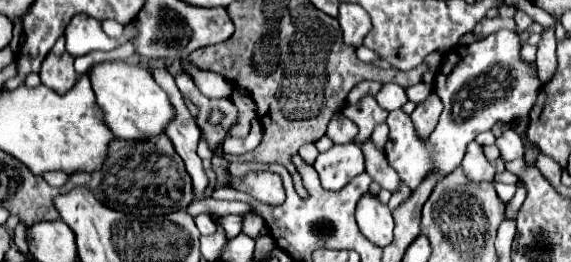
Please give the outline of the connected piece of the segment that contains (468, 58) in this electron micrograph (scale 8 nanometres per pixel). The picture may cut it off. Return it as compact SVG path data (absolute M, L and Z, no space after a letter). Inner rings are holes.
M504 29L504 31L488 35L486 39L478 41L478 43L468 45L468 47L454 47L452 51L446 53L446 59L444 59L444 63L442 63L442 67L440 67L440 71L436 75L436 95L442 99L444 111L440 115L440 121L438 121L434 133L430 135L428 141L418 139L410 116L406 115L402 109L392 111L388 115L388 121L386 121L388 127L390 127L390 133L388 133L388 141L384 145L388 163L396 169L400 179L410 189L416 189L426 179L426 175L430 175L432 171L438 173L440 179L442 179L448 173L452 173L456 167L460 167L466 145L478 133L490 131L496 123L510 125L510 123L516 123L518 119L528 119L528 113L530 113L530 109L534 105L534 99L536 99L540 87L542 87L542 83L538 79L536 65L522 63L520 39L518 39L518 35L514 31Z

